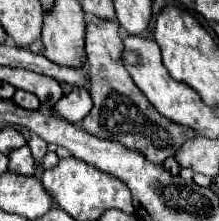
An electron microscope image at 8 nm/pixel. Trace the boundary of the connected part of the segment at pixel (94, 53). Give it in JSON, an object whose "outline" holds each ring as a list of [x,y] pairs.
{"outline":[[[93,19],[87,25],[87,71],[89,71],[87,91],[91,93],[93,109],[83,119],[81,127],[83,131],[99,139],[117,141],[131,151],[139,151],[151,163],[161,165],[167,157],[175,155],[175,151],[187,139],[193,139],[197,133],[193,129],[169,121],[167,117],[155,111],[155,107],[147,101],[147,97],[143,97],[143,93],[135,87],[131,75],[123,67],[121,53],[123,53],[123,43],[117,35],[117,23]]]}

